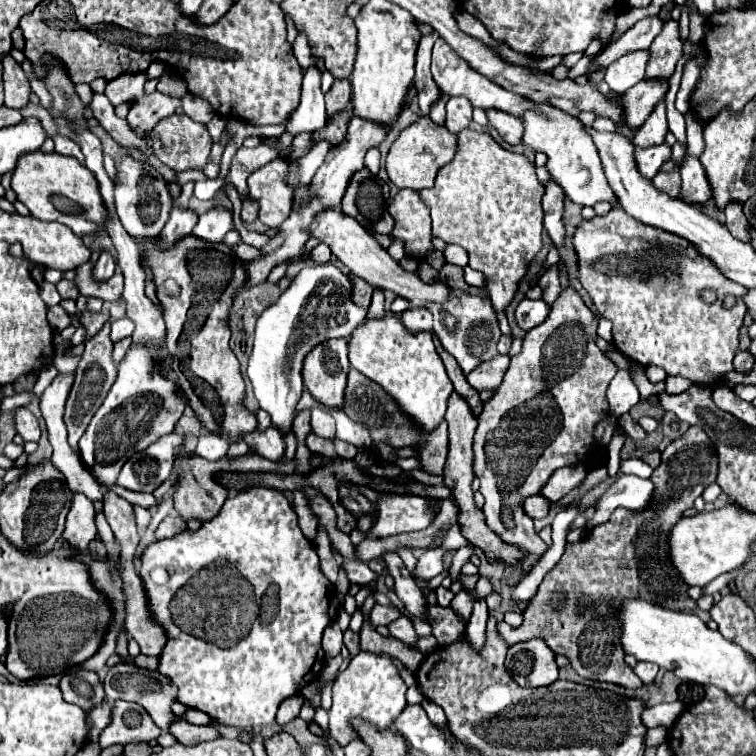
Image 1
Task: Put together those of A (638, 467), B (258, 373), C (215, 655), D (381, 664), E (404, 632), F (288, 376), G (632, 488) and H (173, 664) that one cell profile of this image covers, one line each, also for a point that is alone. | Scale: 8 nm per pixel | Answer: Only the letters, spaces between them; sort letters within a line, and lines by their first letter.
A
B F
C H
D
E
G

